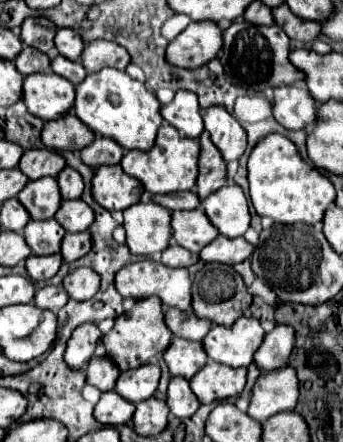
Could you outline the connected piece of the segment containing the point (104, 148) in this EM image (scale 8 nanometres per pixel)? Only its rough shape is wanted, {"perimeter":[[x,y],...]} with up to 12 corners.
{"perimeter":[[97,135],[81,149],[89,167],[117,165],[123,159],[121,145]]}

